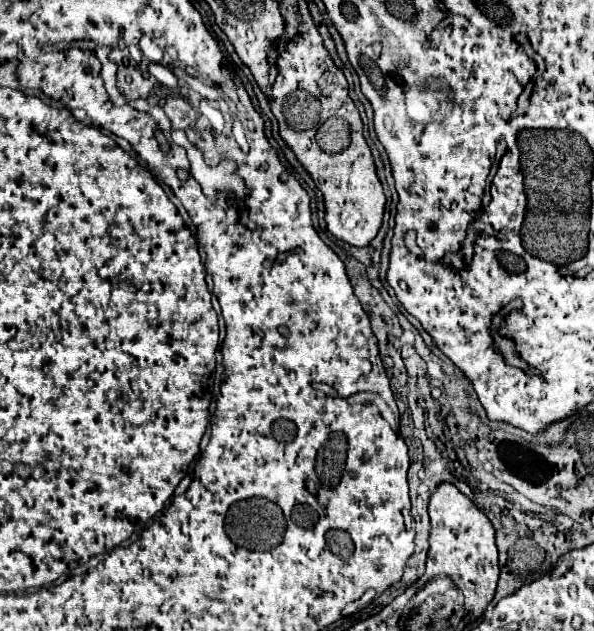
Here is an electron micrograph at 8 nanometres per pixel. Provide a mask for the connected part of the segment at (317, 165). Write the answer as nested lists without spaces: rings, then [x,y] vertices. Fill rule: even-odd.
[[[303,33],[295,37],[289,49],[281,53],[277,67],[279,75],[271,87],[269,103],[273,115],[279,121],[279,133],[323,193],[327,229],[349,245],[367,247],[381,229],[387,199],[383,185],[377,179],[371,149],[363,137],[363,121],[347,93],[347,79],[333,63],[319,33]],[[331,115],[339,115],[349,121],[351,145],[341,153],[327,155],[325,151],[319,151],[315,133],[319,125]]]

